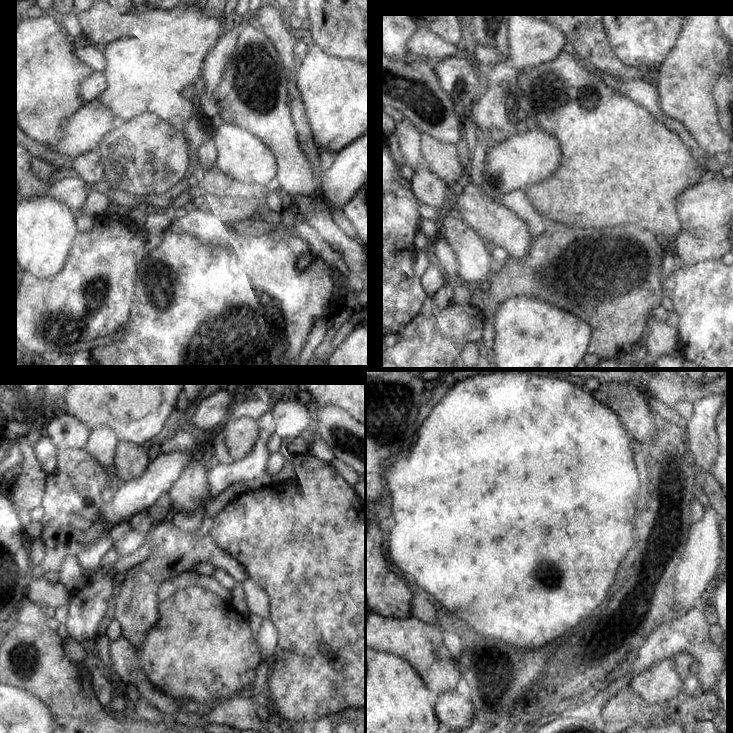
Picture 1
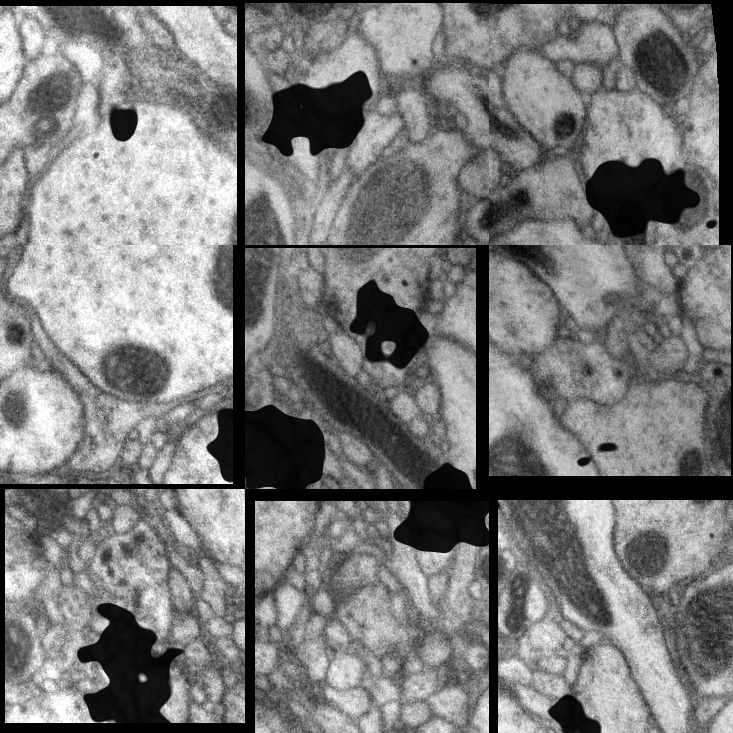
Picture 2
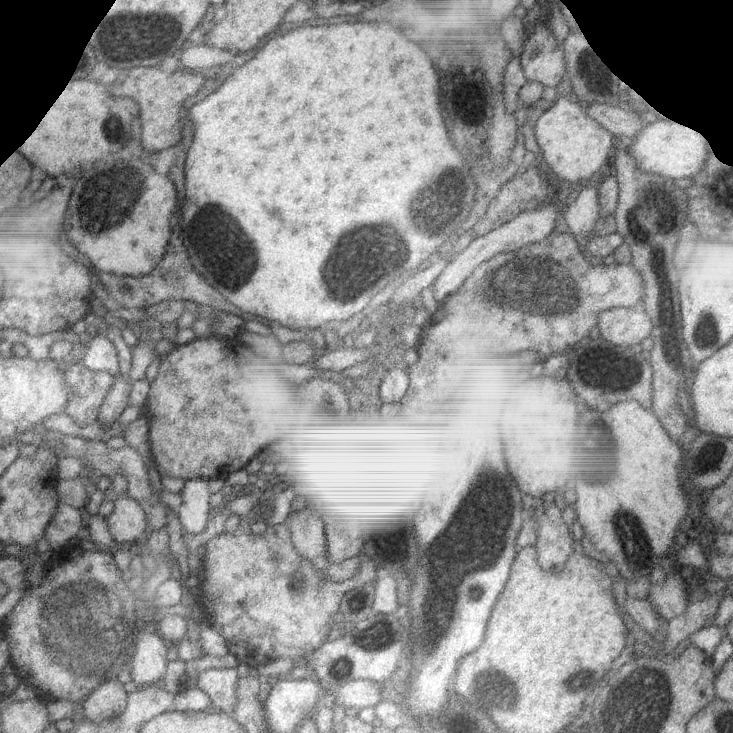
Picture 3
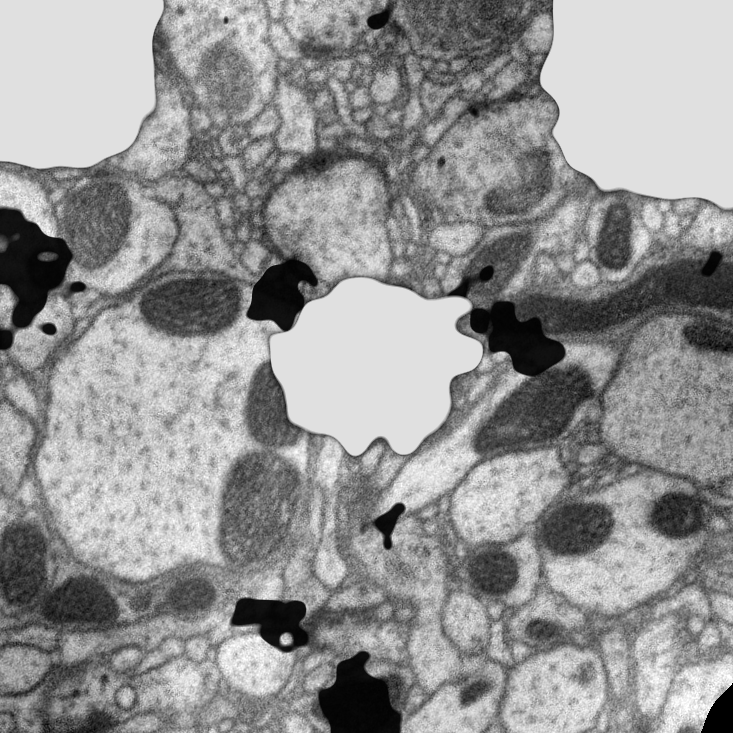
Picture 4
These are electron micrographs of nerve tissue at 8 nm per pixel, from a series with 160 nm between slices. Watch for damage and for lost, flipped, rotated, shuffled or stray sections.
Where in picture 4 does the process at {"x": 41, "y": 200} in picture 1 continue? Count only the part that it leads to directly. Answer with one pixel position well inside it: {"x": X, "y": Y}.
{"x": 257, "y": 664}

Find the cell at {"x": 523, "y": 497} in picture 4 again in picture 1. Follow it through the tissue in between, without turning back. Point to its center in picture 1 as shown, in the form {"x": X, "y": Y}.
{"x": 536, "y": 345}

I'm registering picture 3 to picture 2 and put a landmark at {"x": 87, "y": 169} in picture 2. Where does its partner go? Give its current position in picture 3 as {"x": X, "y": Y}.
{"x": 318, "y": 60}

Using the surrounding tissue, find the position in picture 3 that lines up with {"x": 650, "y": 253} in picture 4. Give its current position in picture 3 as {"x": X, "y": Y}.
{"x": 402, "y": 670}

